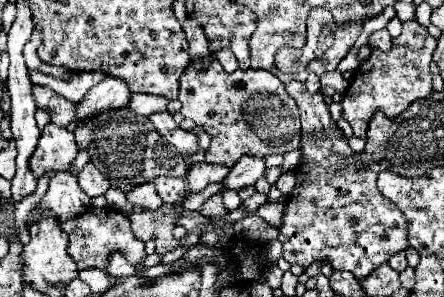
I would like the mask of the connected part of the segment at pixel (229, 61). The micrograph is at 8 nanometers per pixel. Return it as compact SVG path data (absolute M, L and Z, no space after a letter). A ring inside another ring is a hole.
M219 50L219 52L215 52L215 58L221 62L221 66L227 72L233 72L233 70L239 68L239 64L237 64L237 60L235 60L235 56L233 56L231 50Z

